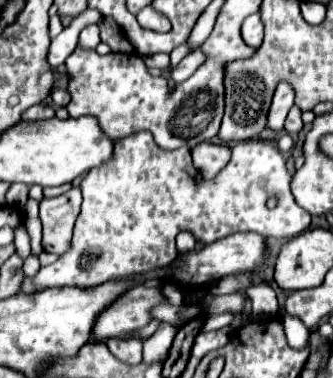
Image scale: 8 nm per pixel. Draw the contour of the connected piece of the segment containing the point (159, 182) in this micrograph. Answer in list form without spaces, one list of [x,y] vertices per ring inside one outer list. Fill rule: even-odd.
[[[140,131],[116,141],[112,159],[108,163],[102,163],[100,167],[92,167],[80,183],[84,201],[74,225],[72,249],[52,265],[40,267],[34,277],[24,277],[20,293],[36,293],[48,287],[92,289],[110,279],[132,279],[152,273],[154,269],[164,269],[176,259],[174,239],[180,231],[192,231],[196,241],[204,245],[240,231],[254,231],[262,237],[290,239],[292,235],[300,235],[300,231],[308,229],[310,215],[292,199],[292,175],[286,171],[286,159],[276,145],[264,141],[234,143],[228,165],[210,181],[194,175],[194,171],[186,167],[184,157],[186,147],[178,147],[172,151],[162,149],[156,145],[152,133],[148,131]],[[270,197],[278,199],[276,209],[266,207],[266,201]]]

